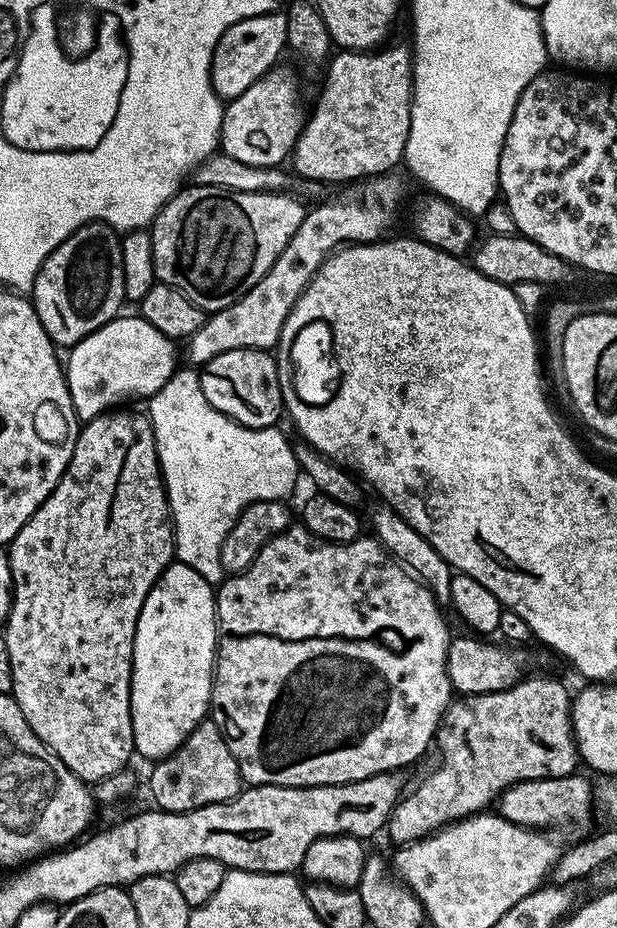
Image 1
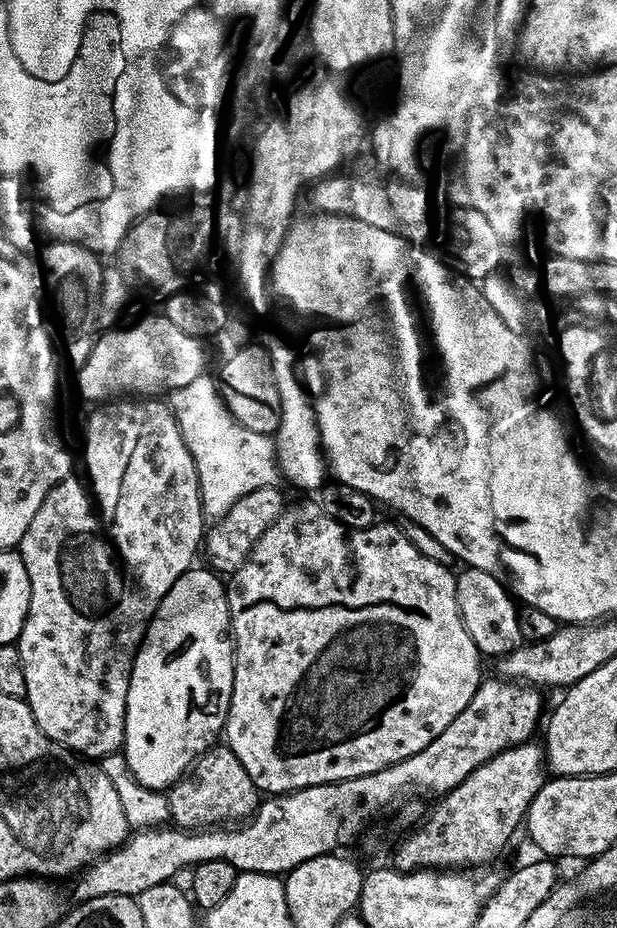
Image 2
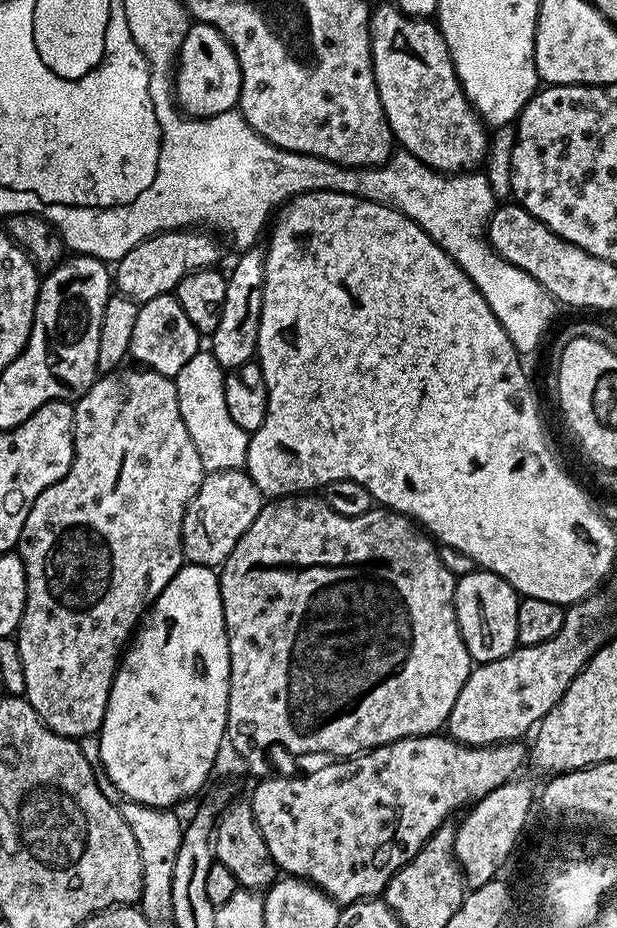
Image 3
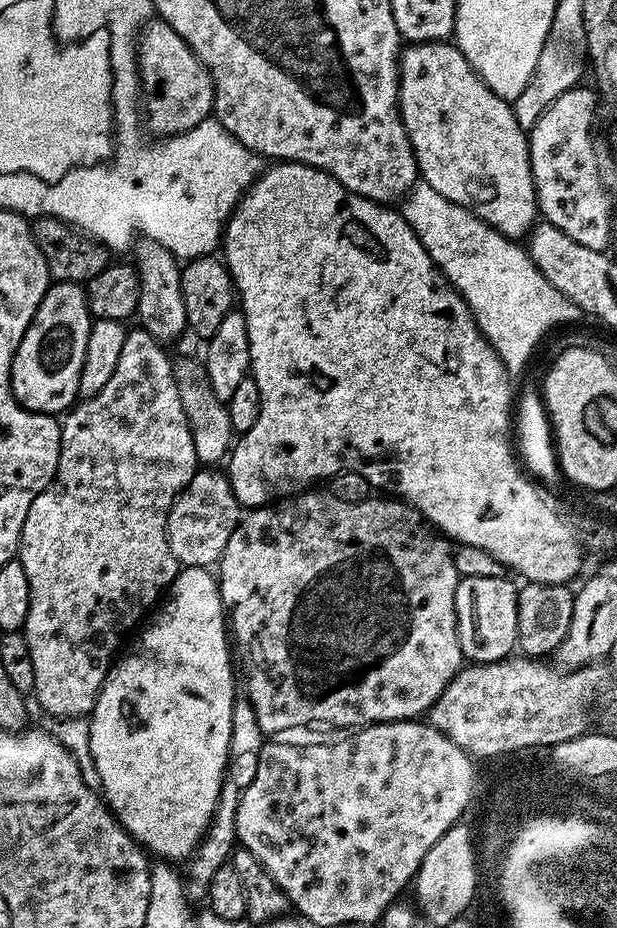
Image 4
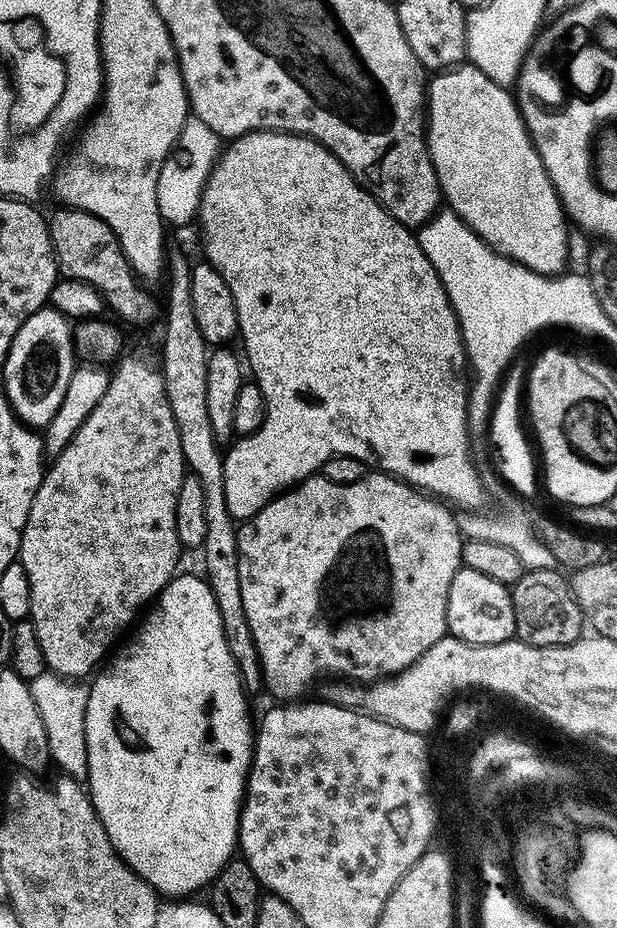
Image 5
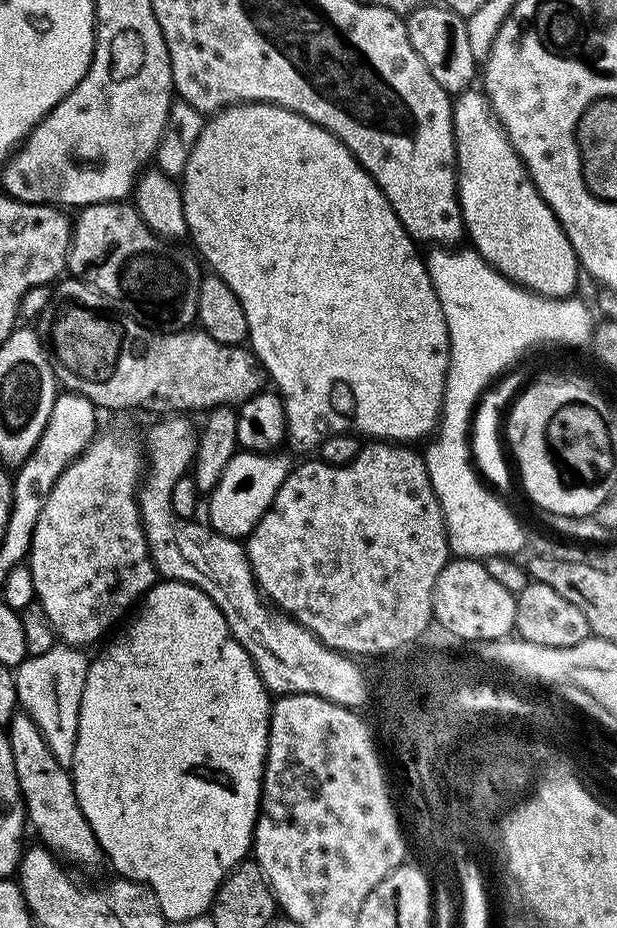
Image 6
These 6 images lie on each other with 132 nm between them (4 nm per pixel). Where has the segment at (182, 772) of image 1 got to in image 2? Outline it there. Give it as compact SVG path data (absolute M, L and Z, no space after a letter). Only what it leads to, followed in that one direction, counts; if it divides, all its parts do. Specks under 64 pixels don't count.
M213 746L196 758L166 792L171 823L185 830L203 830L225 822L240 822L251 817L262 796L250 782L250 774L227 746Z

